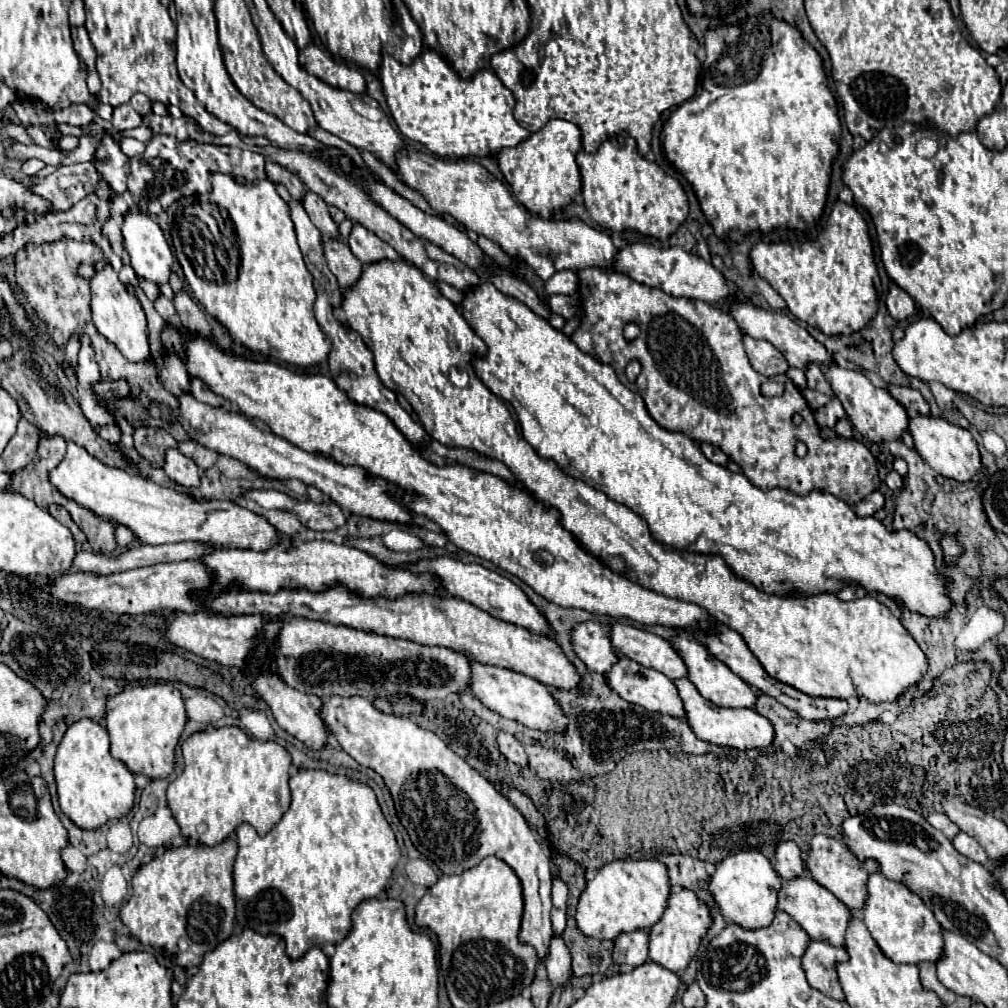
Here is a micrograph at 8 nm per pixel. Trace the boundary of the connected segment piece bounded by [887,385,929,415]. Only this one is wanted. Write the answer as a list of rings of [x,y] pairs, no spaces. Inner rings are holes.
[[[889,385],[887,389],[889,389],[891,397],[897,399],[905,409],[917,411],[921,415],[929,415],[929,405],[927,405],[927,401],[923,399],[923,395],[917,389],[901,387],[901,385]]]

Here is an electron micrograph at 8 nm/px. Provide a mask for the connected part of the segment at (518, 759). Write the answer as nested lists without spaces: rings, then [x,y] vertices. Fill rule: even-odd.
[[[499,731],[497,743],[499,743],[501,753],[507,757],[507,761],[511,761],[511,763],[515,763],[519,767],[527,767],[527,755],[525,755],[521,743],[513,735]]]

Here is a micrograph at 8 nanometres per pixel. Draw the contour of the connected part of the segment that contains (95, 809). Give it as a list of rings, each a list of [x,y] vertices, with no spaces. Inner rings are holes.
[[[81,719],[65,731],[55,755],[55,781],[61,811],[83,829],[97,829],[109,819],[119,819],[135,803],[135,775],[111,757],[109,733],[93,719]]]

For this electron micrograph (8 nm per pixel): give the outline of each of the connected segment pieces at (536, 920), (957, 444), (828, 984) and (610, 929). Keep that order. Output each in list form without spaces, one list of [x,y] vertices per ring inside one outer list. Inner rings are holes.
[[[333,695],[333,699],[323,701],[319,715],[345,753],[359,765],[375,769],[385,779],[397,815],[413,845],[433,861],[441,873],[463,873],[489,855],[503,859],[517,873],[525,895],[521,941],[531,943],[539,959],[545,959],[553,935],[549,899],[551,859],[547,851],[541,849],[537,833],[527,825],[519,809],[501,795],[493,783],[455,755],[445,741],[407,717],[387,715],[359,695],[353,699]]]
[[[913,417],[909,421],[909,433],[915,441],[915,449],[917,453],[941,475],[955,479],[955,481],[969,481],[979,469],[981,469],[981,453],[979,447],[973,439],[973,435],[959,427],[959,425],[951,425],[947,419],[943,417]]]
[[[811,941],[801,961],[809,985],[819,989],[823,995],[829,995],[831,999],[843,1001],[845,993],[841,991],[841,983],[837,979],[837,963],[845,963],[845,959],[849,959],[849,955],[843,947]]]
[[[617,859],[599,869],[595,879],[587,883],[579,905],[577,923],[579,929],[595,939],[615,939],[621,933],[633,933],[651,929],[665,913],[667,899],[671,893],[669,869],[657,859]]]

